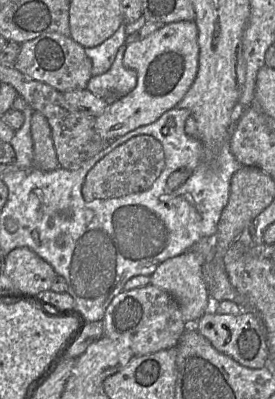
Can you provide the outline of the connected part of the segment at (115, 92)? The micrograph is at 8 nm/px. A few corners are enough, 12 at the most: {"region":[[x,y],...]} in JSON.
{"region":[[122,45],[110,69],[87,89],[111,103],[131,92],[137,73],[123,64]]}

